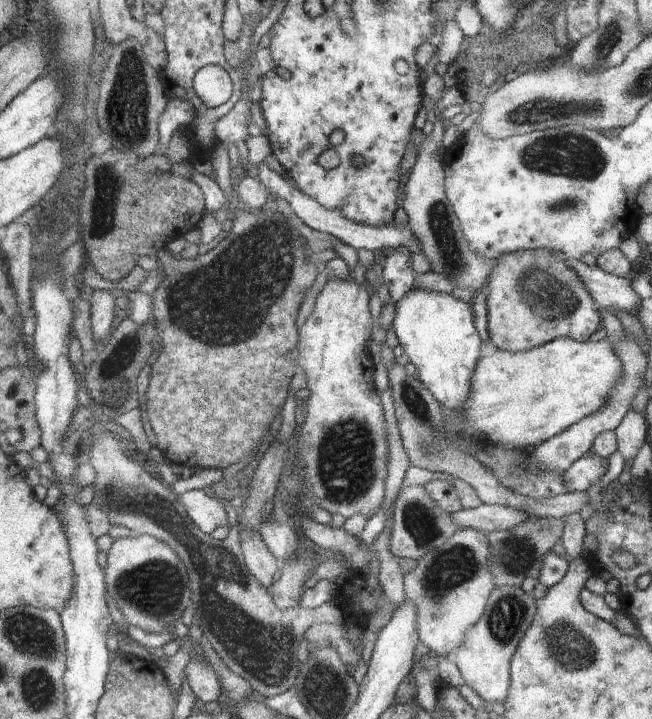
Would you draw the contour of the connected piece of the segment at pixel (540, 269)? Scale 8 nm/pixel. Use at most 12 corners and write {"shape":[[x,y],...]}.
{"shape":[[501,256],[484,284],[497,348],[530,351],[598,330],[563,256]]}

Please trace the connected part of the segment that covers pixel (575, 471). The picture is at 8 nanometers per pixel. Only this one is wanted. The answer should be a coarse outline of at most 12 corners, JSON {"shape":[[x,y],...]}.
{"shape":[[588,454],[564,474],[568,493],[584,492],[604,476],[608,459]]}

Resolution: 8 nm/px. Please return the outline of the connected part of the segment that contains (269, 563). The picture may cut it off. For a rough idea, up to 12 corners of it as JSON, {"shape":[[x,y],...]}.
{"shape":[[239,528],[245,568],[268,590],[275,556],[257,530]]}

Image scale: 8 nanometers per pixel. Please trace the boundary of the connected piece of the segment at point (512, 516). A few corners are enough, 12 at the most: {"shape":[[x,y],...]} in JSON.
{"shape":[[482,503],[452,513],[454,526],[508,530],[532,520],[513,508]]}

